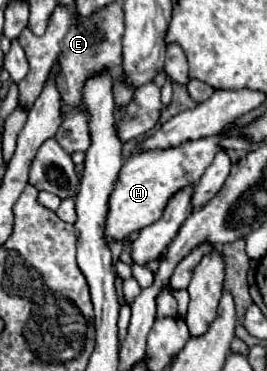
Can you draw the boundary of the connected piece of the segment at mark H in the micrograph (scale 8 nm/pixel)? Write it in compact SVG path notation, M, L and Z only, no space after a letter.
M222 135L204 137L198 141L188 141L180 147L162 149L162 151L144 151L134 153L126 159L116 179L116 185L108 199L108 217L104 235L108 241L126 239L132 231L140 231L162 217L162 211L168 199L188 183L198 183L206 167L212 163L214 155L220 151L218 141Z

